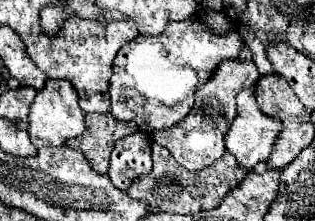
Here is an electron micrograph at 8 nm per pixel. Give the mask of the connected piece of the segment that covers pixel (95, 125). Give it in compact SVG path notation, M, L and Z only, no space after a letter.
M110 112L86 114L84 134L76 136L74 140L68 140L64 146L82 152L98 174L106 174L114 142L136 130L138 130L136 124L114 120L114 116L110 116Z

